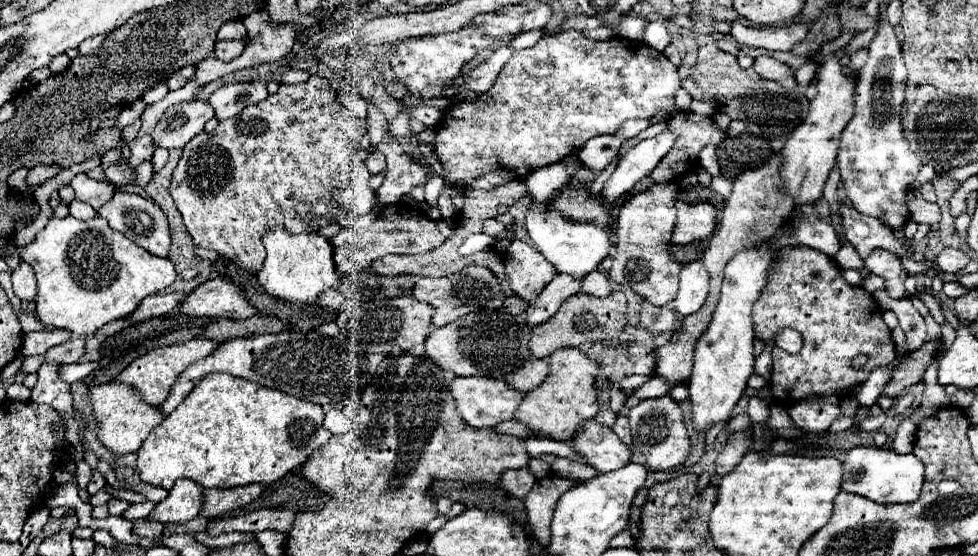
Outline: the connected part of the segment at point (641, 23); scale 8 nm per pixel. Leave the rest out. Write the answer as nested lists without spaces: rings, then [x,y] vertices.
[[[629,17],[629,19],[625,19],[623,23],[621,23],[621,37],[627,37],[627,39],[633,39],[633,41],[641,41],[641,37],[643,37],[643,29],[645,29],[645,25],[647,25],[647,21],[645,19],[641,19],[641,17]]]

